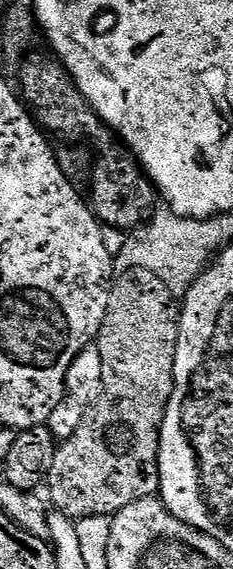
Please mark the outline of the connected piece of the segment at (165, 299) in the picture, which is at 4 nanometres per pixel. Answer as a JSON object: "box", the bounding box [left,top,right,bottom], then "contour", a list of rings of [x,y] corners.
{"box":[45,268,180,521],"contour":[[[134,268],[112,283],[105,322],[97,337],[103,390],[98,400],[88,407],[85,418],[81,418],[77,434],[55,449],[53,470],[49,470],[45,485],[46,491],[51,491],[54,511],[63,512],[74,521],[94,516],[112,517],[125,506],[138,500],[150,500],[158,493],[159,435],[173,394],[180,311],[176,296],[169,294],[165,282],[161,282],[157,274],[149,274],[149,270]]]}

